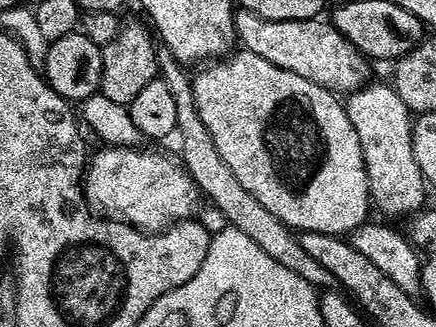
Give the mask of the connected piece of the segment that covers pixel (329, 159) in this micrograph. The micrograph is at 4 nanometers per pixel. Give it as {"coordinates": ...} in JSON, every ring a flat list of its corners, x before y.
{"coordinates":[[245,49,207,62,199,71,202,72,195,74,192,82,200,121,208,125,216,149,228,161,228,169,236,173,236,181,268,213,298,233,315,231,346,237,367,222,372,200,360,137,356,137,343,100,335,92,304,77,296,77,296,73,288,73,288,69,280,69,272,61,264,61,264,57,256,57,256,53]]}

